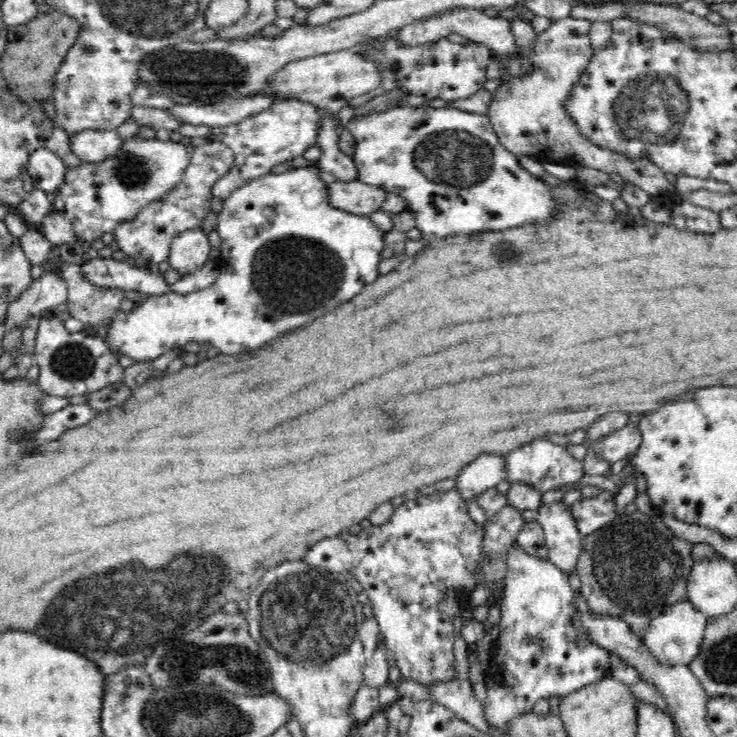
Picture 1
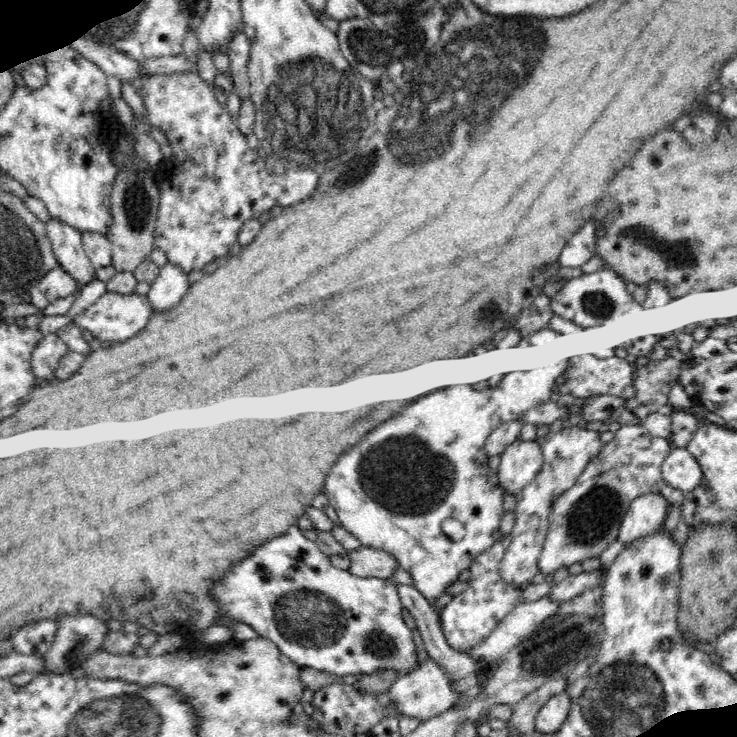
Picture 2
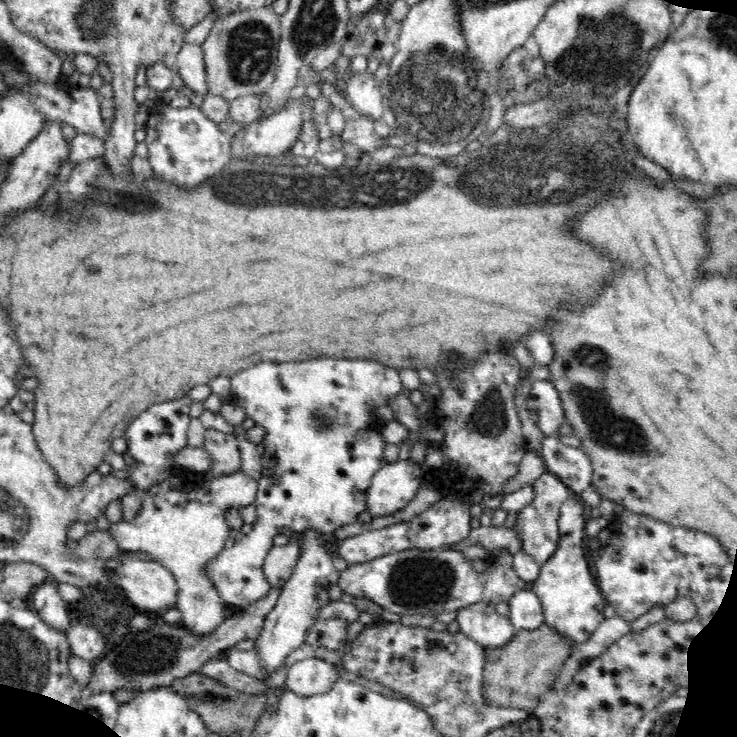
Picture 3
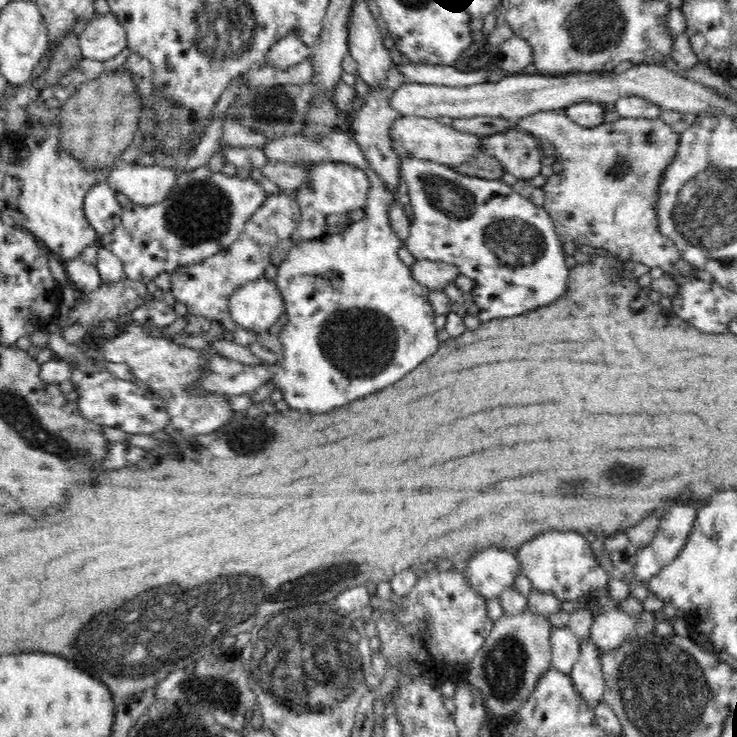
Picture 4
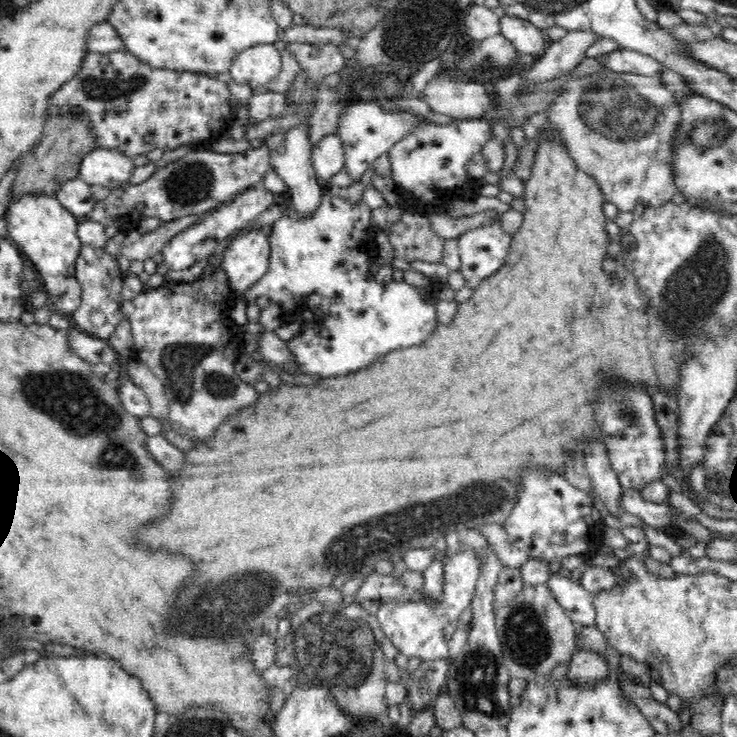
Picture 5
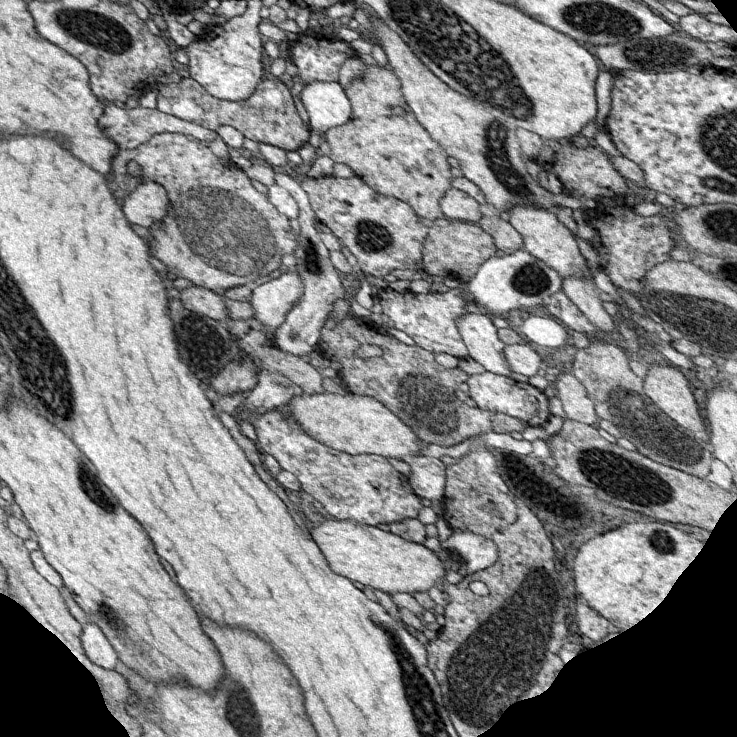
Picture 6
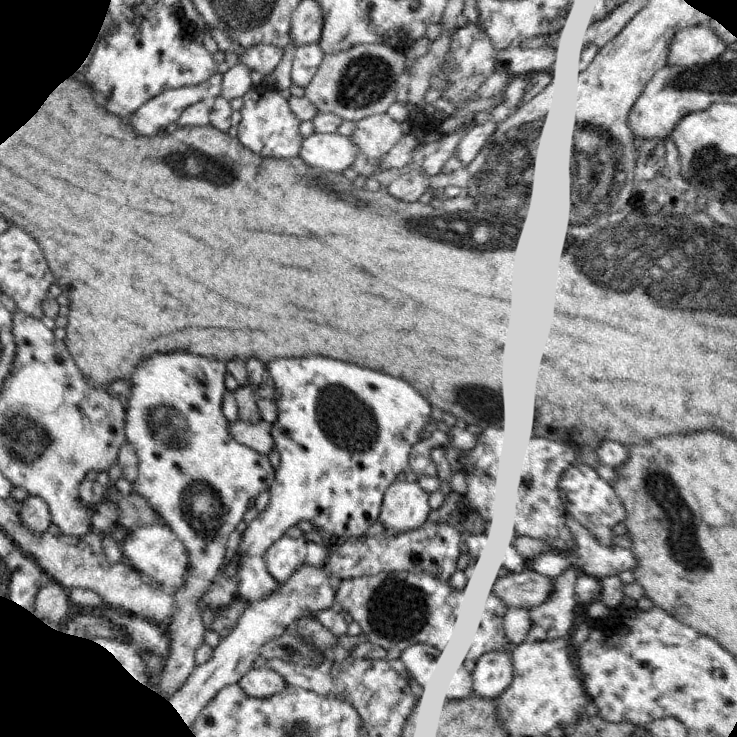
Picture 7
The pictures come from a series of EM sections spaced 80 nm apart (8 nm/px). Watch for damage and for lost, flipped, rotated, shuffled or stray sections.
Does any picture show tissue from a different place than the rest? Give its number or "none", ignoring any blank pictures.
6

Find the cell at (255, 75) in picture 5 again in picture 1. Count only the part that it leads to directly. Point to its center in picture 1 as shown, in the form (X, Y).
(229, 10)

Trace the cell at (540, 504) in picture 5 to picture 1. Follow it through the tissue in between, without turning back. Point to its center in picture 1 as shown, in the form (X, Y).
(546, 467)

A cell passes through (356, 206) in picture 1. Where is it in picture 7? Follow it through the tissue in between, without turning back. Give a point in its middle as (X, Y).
(259, 437)

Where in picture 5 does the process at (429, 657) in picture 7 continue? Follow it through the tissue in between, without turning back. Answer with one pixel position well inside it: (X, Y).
(105, 167)

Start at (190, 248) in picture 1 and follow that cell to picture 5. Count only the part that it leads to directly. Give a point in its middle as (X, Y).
(247, 261)

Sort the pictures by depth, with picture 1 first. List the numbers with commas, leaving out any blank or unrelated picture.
1, 2, 4, 7, 3, 5

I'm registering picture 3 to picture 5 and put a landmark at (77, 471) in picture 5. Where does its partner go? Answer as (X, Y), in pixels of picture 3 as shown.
(619, 353)

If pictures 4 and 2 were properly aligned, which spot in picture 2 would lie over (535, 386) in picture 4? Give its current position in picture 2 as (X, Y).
(207, 477)

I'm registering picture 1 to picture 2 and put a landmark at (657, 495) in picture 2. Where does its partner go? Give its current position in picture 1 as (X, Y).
(71, 153)

